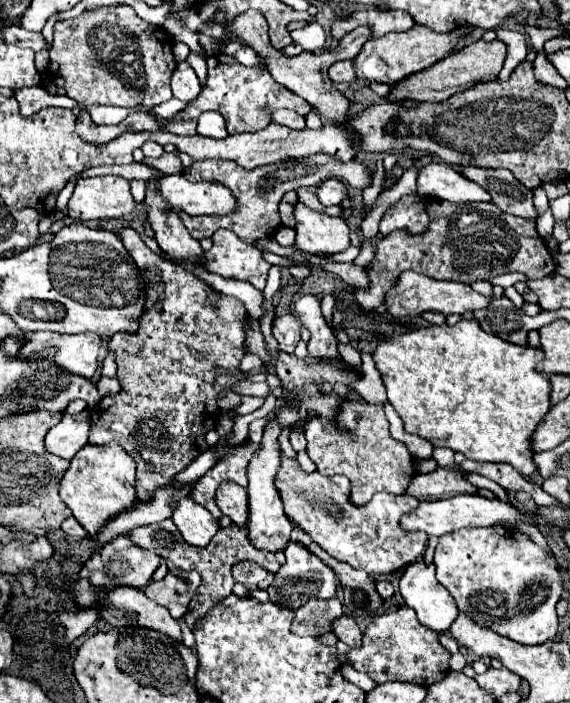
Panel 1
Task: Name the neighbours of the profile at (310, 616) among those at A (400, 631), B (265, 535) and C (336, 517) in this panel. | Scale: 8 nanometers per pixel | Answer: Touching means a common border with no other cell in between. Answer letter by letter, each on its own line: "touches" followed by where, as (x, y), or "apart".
A: apart
B: apart
C: apart

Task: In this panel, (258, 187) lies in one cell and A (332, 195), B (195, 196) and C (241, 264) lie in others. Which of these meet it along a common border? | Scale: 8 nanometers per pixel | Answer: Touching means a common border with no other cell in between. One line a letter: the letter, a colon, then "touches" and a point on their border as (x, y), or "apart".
A: touches (336, 178)
B: touches (210, 182)
C: touches (234, 234)

